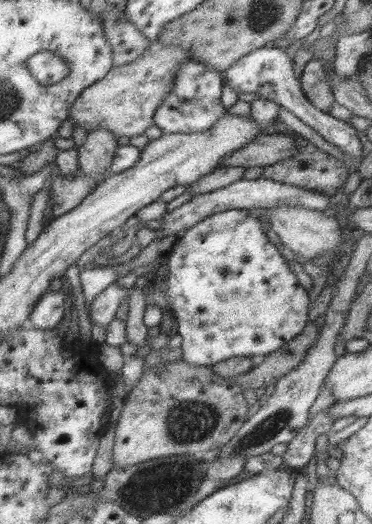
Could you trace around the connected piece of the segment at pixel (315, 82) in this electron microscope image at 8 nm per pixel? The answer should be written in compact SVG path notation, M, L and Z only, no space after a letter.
M311 58L304 65L299 83L302 94L309 103L323 113L329 113L328 108L334 104L334 99L325 75L321 60Z

